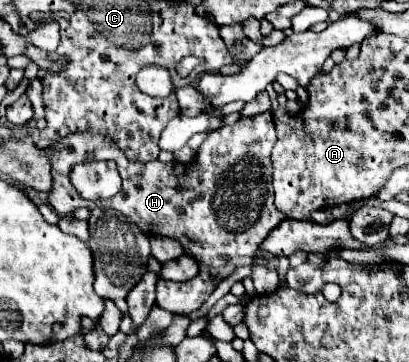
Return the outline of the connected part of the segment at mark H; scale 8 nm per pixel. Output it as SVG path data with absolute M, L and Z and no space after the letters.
M268 111L254 117L242 117L232 127L222 127L210 133L200 145L196 159L188 165L176 161L128 161L124 153L102 135L72 133L50 149L54 177L50 205L58 215L68 215L76 207L90 207L86 201L78 201L78 193L70 183L72 165L82 161L115 161L122 189L106 201L106 207L118 209L148 235L180 241L184 253L196 259L200 267L198 275L190 281L176 283L160 279L156 285L158 307L174 315L188 315L202 307L218 283L232 275L236 267L250 265L260 243L284 219L284 215L276 211L272 195L270 151L274 143L276 131L272 113Z

